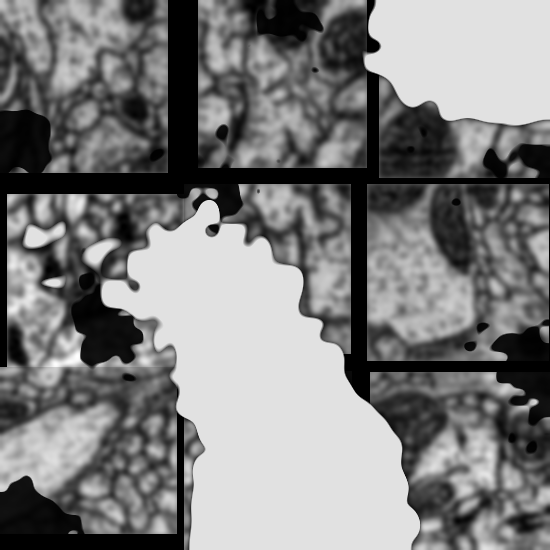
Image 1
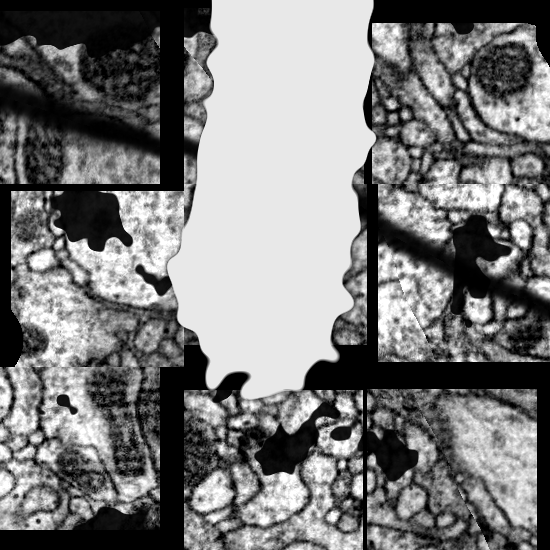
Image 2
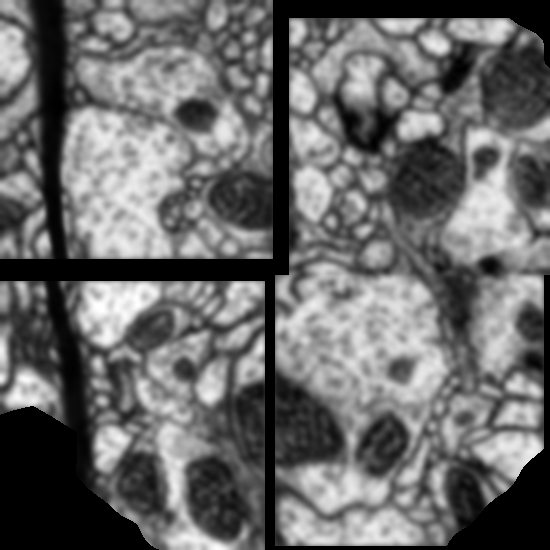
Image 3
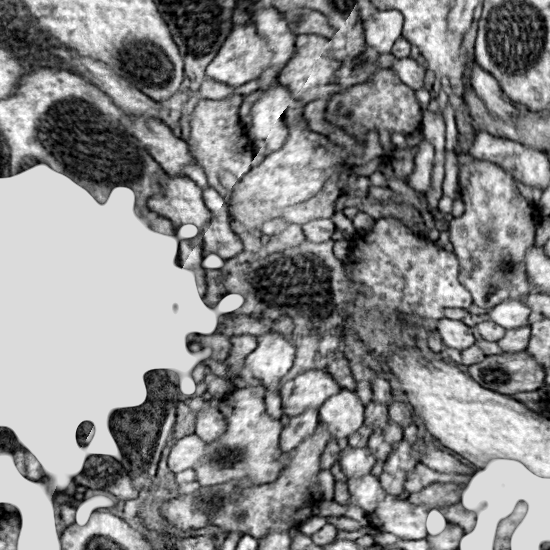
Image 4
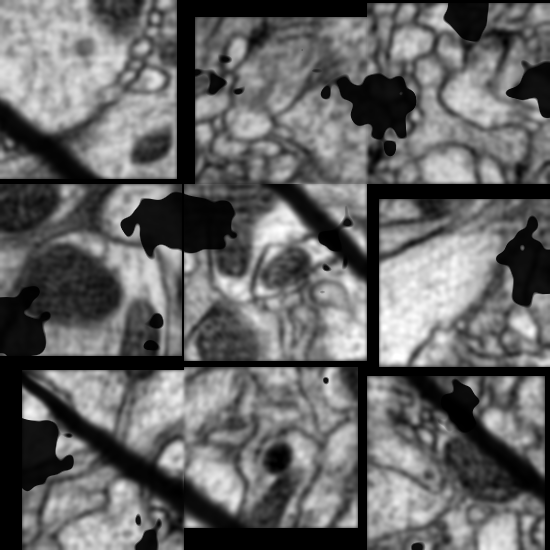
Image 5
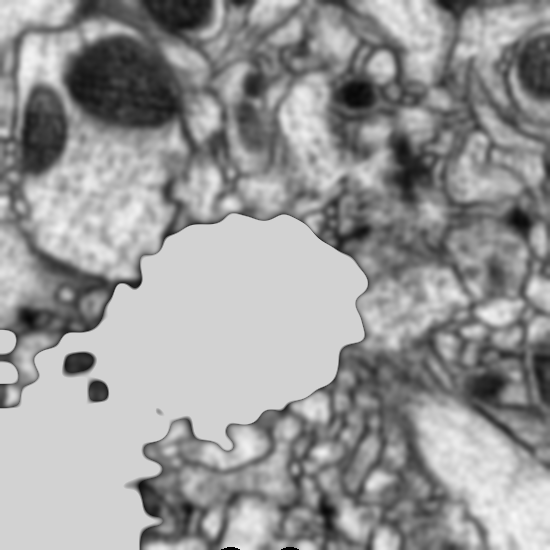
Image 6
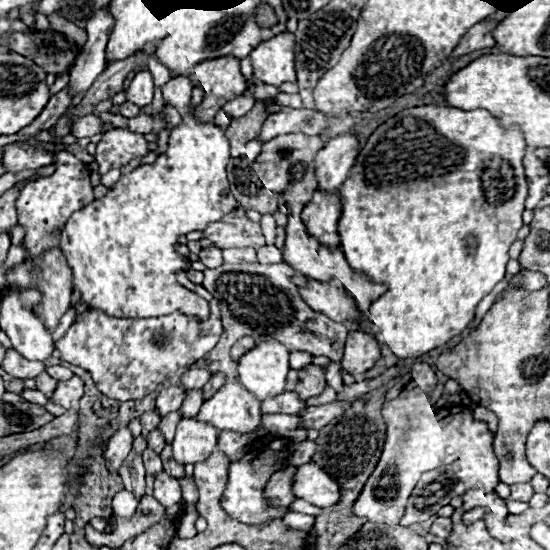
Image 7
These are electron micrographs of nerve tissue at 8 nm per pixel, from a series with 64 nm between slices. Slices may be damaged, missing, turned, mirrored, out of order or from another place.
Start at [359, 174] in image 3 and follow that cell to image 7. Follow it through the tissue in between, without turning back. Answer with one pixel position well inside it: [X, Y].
[316, 418]

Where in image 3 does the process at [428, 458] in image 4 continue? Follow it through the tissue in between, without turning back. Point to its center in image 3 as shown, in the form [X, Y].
[216, 16]

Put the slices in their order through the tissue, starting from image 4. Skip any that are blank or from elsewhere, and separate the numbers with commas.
4, 1, 6, 5, 2, 7, 3

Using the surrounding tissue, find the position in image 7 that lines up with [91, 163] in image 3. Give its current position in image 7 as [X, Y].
[104, 243]

